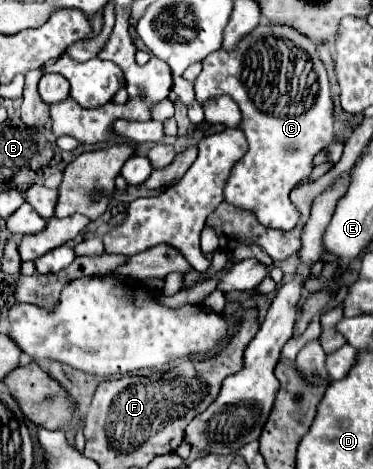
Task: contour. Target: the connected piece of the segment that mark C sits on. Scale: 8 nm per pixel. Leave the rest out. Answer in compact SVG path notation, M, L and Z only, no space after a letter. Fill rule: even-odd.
M259 24L249 36L245 36L237 50L217 50L203 60L203 70L199 74L199 80L195 82L195 94L199 102L229 94L237 102L243 116L239 130L245 134L248 148L245 156L233 166L231 176L225 184L225 202L239 210L253 212L263 226L281 230L291 230L293 226L297 226L301 214L289 200L289 192L295 184L311 176L315 154L335 140L333 98L325 66L317 54L317 46L311 40L299 36L297 30L291 30L287 26ZM289 52L295 52L303 62L283 62L283 56Z

